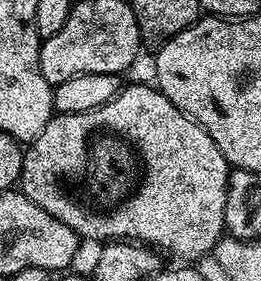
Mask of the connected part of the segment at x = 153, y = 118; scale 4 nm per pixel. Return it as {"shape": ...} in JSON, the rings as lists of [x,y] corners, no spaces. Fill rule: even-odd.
{"shape":[[[125,84],[113,101],[97,109],[92,109],[89,113],[56,113],[47,118],[41,124],[44,126],[41,127],[40,134],[33,139],[32,146],[24,149],[24,162],[18,189],[34,203],[38,203],[38,207],[42,207],[42,211],[46,211],[50,215],[54,215],[54,219],[66,223],[66,227],[74,230],[81,239],[88,240],[89,237],[92,241],[100,241],[99,243],[108,243],[113,239],[127,239],[132,243],[143,243],[161,254],[169,253],[170,256],[180,260],[177,262],[196,263],[199,257],[204,257],[207,253],[209,256],[215,250],[216,242],[225,232],[224,212],[226,211],[230,166],[228,160],[222,155],[222,151],[218,151],[214,139],[210,139],[210,135],[206,135],[206,131],[201,125],[191,121],[182,111],[178,111],[178,107],[174,107],[174,103],[170,103],[170,99],[166,99],[166,95],[162,95],[159,89],[151,84],[148,85]]]}

